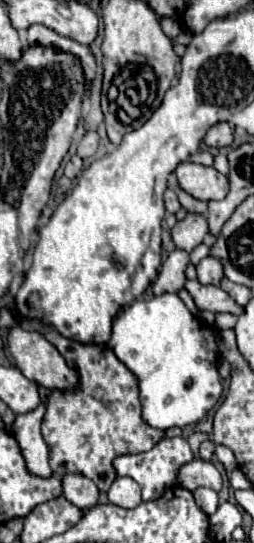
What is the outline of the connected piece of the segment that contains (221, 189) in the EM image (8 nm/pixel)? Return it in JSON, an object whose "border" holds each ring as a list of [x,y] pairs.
{"border":[[[182,162],[176,168],[176,178],[184,192],[204,202],[222,200],[228,194],[228,178],[218,170],[202,164]]]}

